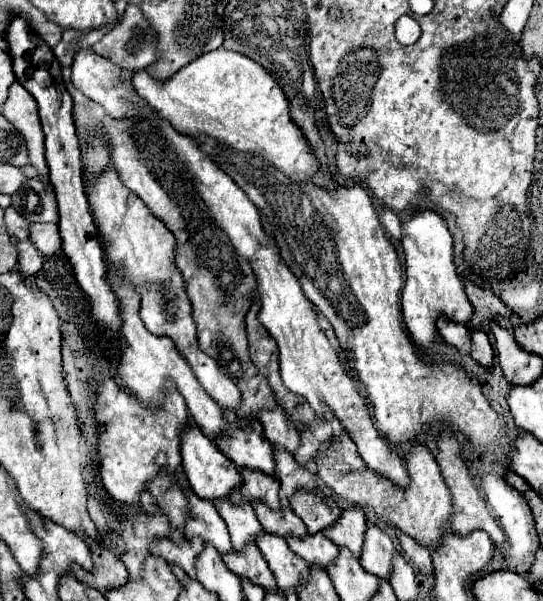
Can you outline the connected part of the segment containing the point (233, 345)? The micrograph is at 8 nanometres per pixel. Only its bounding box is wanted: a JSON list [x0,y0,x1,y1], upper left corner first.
[68,83,278,429]

